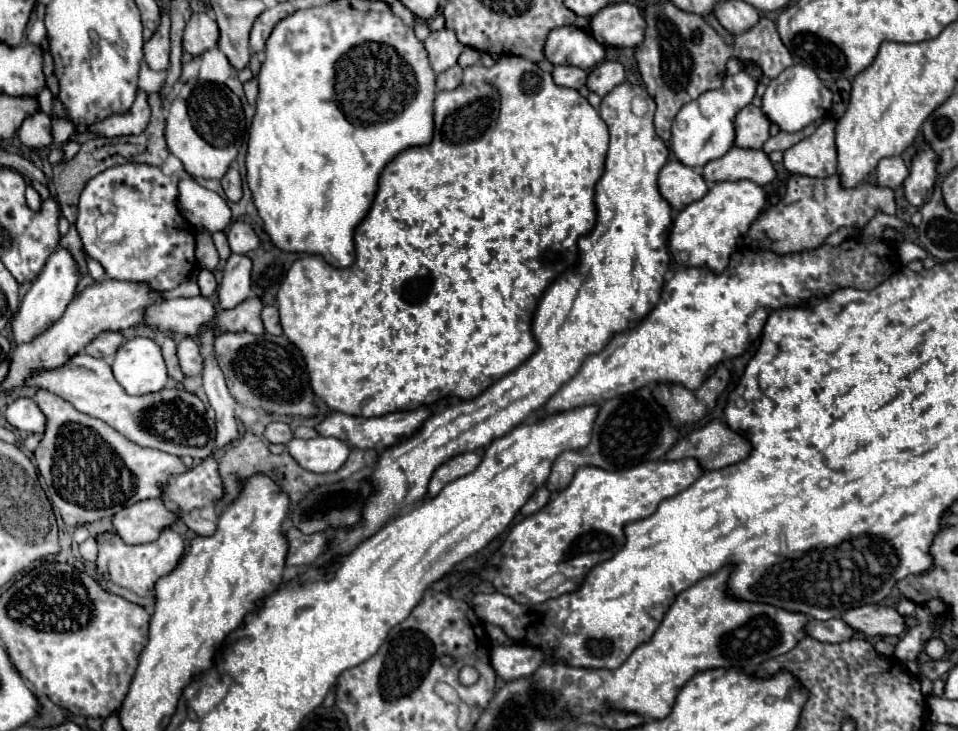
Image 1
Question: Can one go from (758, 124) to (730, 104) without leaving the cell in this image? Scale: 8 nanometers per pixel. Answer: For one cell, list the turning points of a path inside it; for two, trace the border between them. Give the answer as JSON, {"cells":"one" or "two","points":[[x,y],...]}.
{"cells":"two","points":[[734,145],[735,118],[737,117],[737,114],[745,106],[747,106],[747,104],[750,104],[755,101]]}

